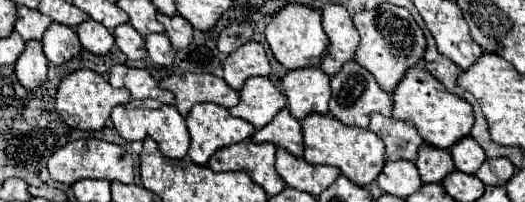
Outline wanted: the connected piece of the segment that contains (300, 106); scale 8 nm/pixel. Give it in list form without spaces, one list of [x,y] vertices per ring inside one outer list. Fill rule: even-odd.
[[[319,67],[287,71],[283,77],[283,89],[287,97],[287,109],[295,119],[303,119],[311,113],[325,115],[329,111],[329,75],[325,75]]]

